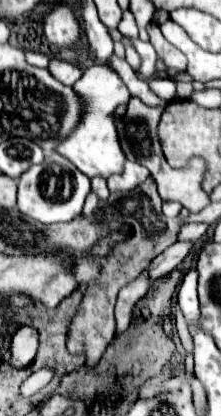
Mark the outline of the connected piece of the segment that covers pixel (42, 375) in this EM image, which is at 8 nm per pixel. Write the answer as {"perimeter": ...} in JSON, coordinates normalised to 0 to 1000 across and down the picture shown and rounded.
{"perimeter":[[[176,887],[140,897],[140,901],[104,916],[104,925],[95,925],[95,950],[113,950],[113,954],[158,950],[158,945],[186,940],[231,911],[240,911],[240,892],[231,892],[231,887]]]}

